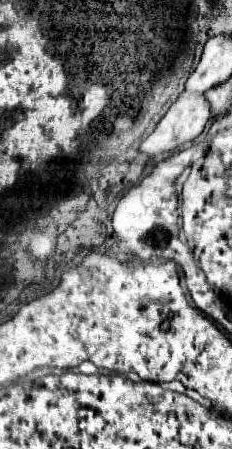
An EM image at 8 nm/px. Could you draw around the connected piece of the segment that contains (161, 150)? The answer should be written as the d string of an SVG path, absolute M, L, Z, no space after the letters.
M184 90L162 116L154 132L142 140L140 150L150 158L176 152L180 146L198 138L208 120L210 104L204 94L190 94Z

